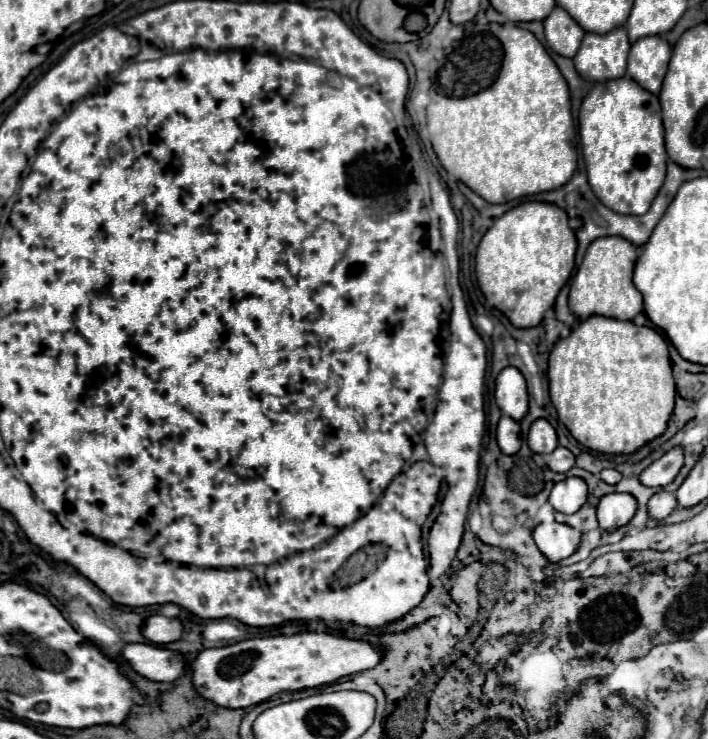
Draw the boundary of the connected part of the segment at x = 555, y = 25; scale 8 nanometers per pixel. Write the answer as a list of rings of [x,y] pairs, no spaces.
[[[560,5],[544,19],[544,33],[550,49],[564,57],[574,57],[584,37],[584,29]]]

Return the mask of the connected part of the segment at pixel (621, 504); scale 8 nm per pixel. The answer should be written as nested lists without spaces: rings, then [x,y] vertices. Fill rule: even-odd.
[[[608,493],[604,495],[604,499],[600,499],[596,511],[600,527],[606,531],[614,531],[634,517],[636,499],[632,499],[632,495],[628,493]]]

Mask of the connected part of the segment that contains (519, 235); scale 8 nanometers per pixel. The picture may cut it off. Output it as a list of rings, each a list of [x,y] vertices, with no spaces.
[[[526,201],[512,207],[486,231],[476,253],[476,279],[490,305],[500,309],[514,327],[536,327],[574,269],[576,235],[562,207]]]

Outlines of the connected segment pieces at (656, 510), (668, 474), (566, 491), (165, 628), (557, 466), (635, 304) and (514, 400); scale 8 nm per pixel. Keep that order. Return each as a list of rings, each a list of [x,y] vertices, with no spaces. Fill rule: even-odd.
[[[660,489],[658,493],[654,493],[650,497],[650,501],[648,501],[648,513],[650,513],[650,517],[664,519],[664,517],[668,517],[676,509],[676,505],[678,505],[676,503],[676,495]]]
[[[676,445],[670,451],[666,451],[658,461],[648,465],[640,475],[640,481],[644,485],[656,487],[656,489],[666,487],[678,475],[682,465],[684,465],[684,449],[680,445]]]
[[[568,477],[558,481],[550,493],[550,503],[556,511],[576,513],[588,499],[588,485],[580,477]]]
[[[152,615],[144,621],[142,635],[156,645],[166,645],[172,641],[178,641],[184,633],[184,625],[178,617],[164,617],[164,615]]]
[[[558,445],[556,451],[548,455],[548,467],[556,473],[566,473],[568,469],[574,467],[574,463],[576,463],[576,457],[572,455],[570,449],[566,449],[562,445]]]
[[[618,235],[596,239],[586,255],[582,265],[570,283],[570,309],[576,317],[586,319],[590,315],[628,319],[632,321],[642,311],[642,295],[632,283],[632,271],[638,259],[638,249],[628,243],[628,239],[620,239]]]
[[[506,367],[496,379],[496,403],[500,411],[516,421],[528,413],[528,391],[524,375],[516,367]]]

